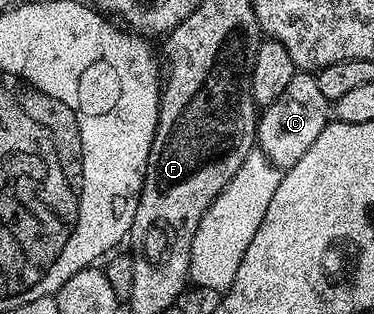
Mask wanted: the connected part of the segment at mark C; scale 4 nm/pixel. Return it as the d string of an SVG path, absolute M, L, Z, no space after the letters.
M297 72L285 92L273 100L273 104L262 107L257 118L257 146L280 172L285 172L313 148L313 140L321 136L333 114L332 103L321 96L321 88L317 88L315 74Z

